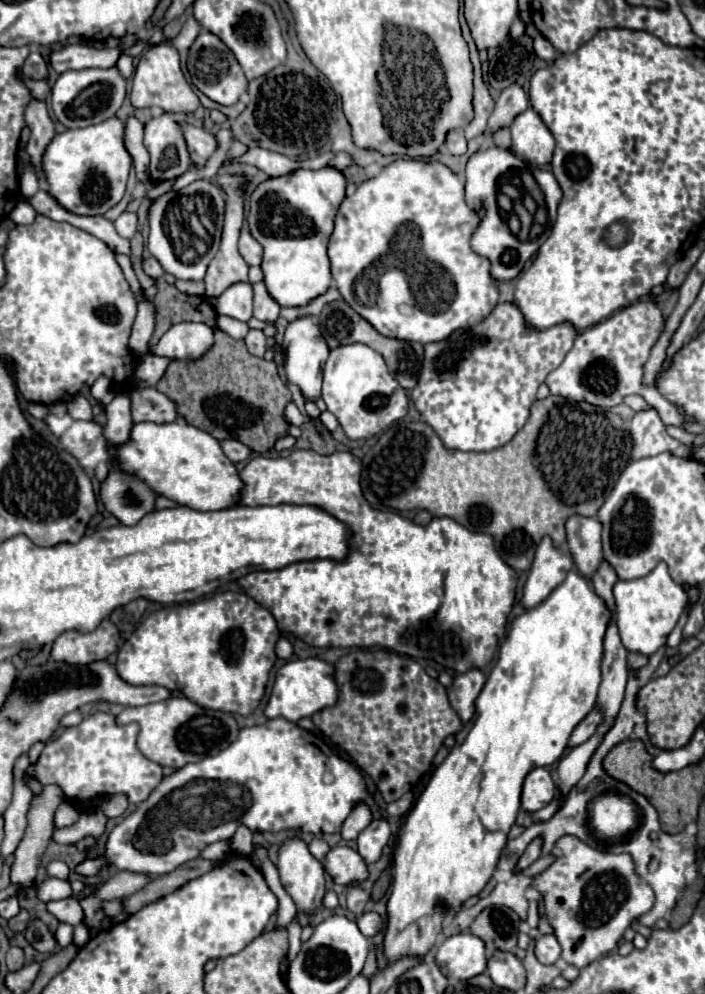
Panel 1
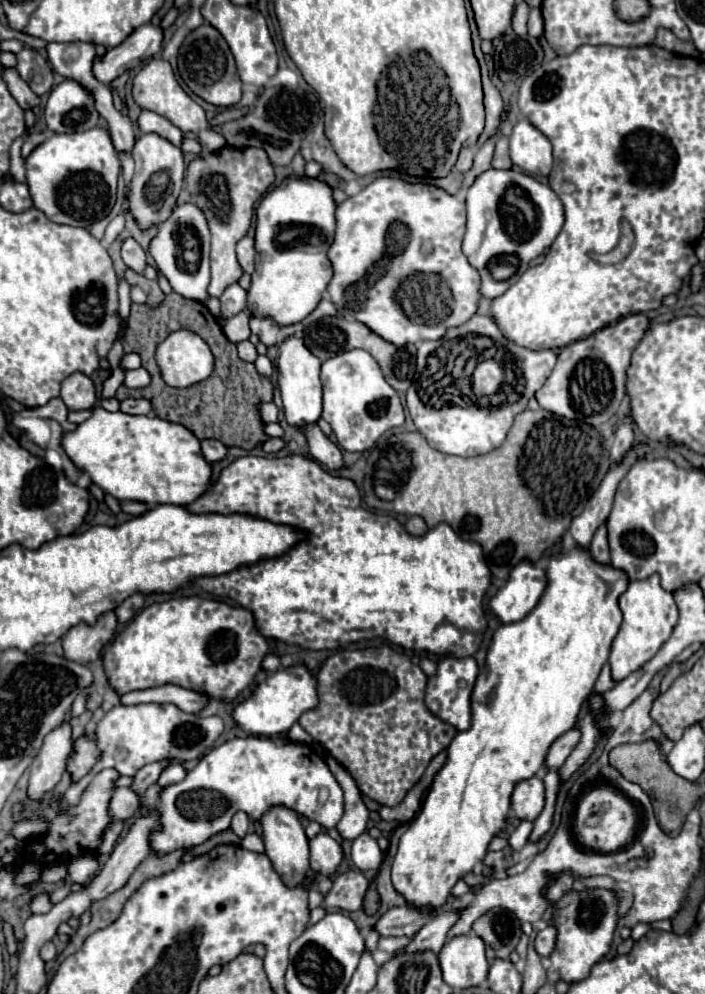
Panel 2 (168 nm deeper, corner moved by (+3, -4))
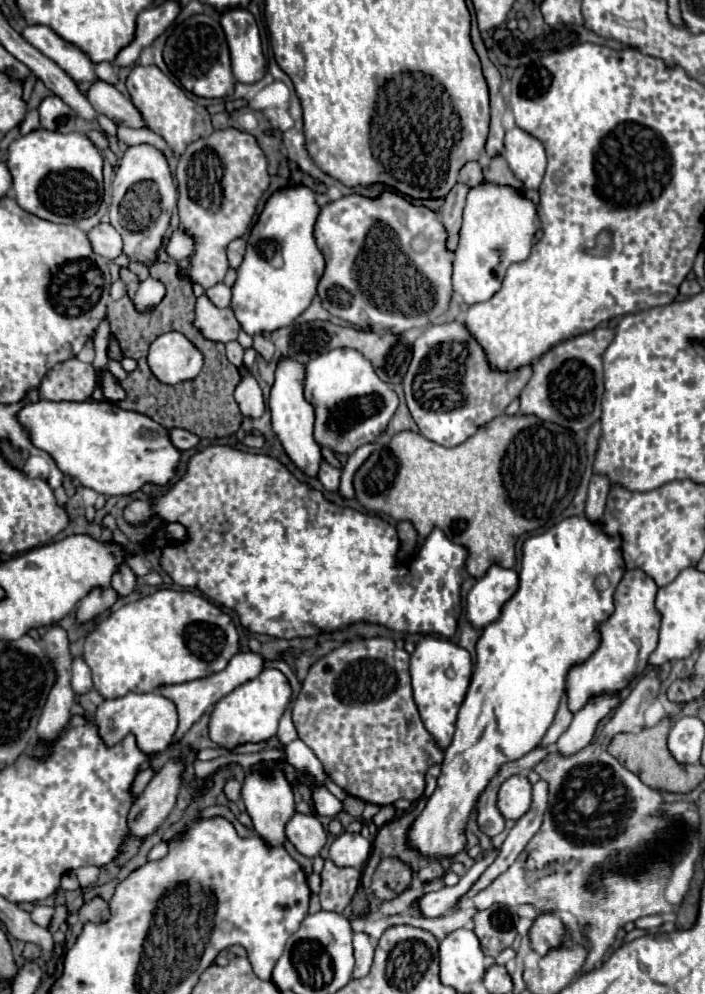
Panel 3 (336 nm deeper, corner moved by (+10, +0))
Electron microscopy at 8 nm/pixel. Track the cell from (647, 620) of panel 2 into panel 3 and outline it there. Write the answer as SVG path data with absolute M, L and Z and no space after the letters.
M628 570L614 594L614 614L600 626L602 642L598 650L582 664L574 666L568 674L568 706L572 712L580 710L590 696L600 694L604 690L618 692L630 684L630 680L640 674L646 664L648 656L658 644L658 628L660 628L660 614L656 610L656 582L642 570Z

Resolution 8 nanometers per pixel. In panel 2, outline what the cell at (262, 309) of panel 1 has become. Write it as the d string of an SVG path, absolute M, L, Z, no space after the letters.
M251 316L251 332L259 336L259 340L269 348L279 342L279 326L269 318Z

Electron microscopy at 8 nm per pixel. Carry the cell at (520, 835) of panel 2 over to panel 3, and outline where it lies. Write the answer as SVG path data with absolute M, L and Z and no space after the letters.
M498 848L492 850L490 854L482 856L480 860L476 860L476 864L460 878L460 882L456 886L444 886L442 890L438 892L430 892L430 894L424 894L420 898L420 904L418 904L418 910L424 918L438 918L438 916L444 916L448 910L452 910L454 902L466 892L470 890L470 886L480 878L480 874L494 862L494 858L498 856Z

